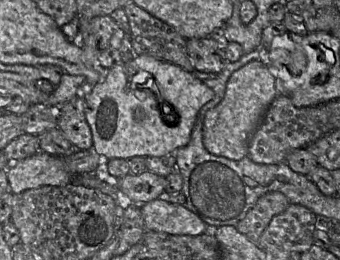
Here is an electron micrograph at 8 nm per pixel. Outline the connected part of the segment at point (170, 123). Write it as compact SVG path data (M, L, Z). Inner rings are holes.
M136 55L131 62L117 64L105 70L104 77L100 82L87 87L85 115L92 132L92 149L103 158L103 166L105 161L113 158L128 160L134 156L160 157L174 154L176 150L189 143L201 107L213 98L213 90L192 73L149 55ZM140 74L144 75L144 80L153 78L157 83L163 97L161 104L156 94L149 88L142 88L144 87L142 84L131 84L131 78ZM137 107L141 107L145 112L145 116L141 120L136 120L133 116Z

